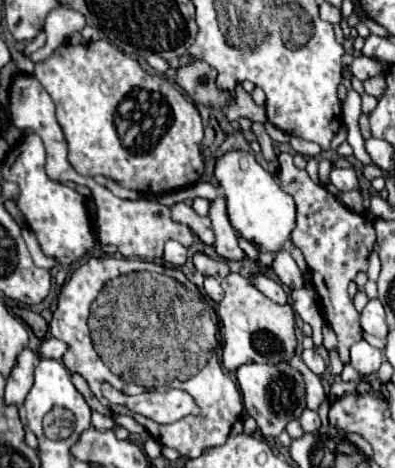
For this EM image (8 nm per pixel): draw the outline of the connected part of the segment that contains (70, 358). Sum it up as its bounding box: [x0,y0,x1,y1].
[49,255,198,405]

